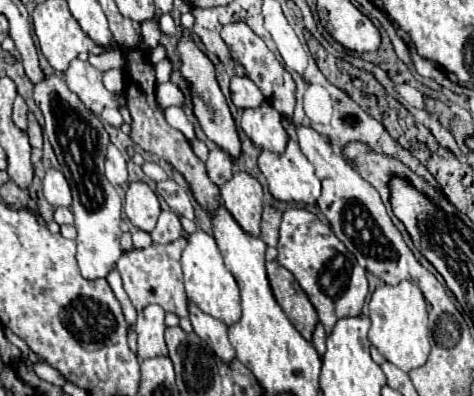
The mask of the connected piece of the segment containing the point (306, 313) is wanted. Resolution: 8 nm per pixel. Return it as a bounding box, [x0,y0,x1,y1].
[266,262,318,342]

